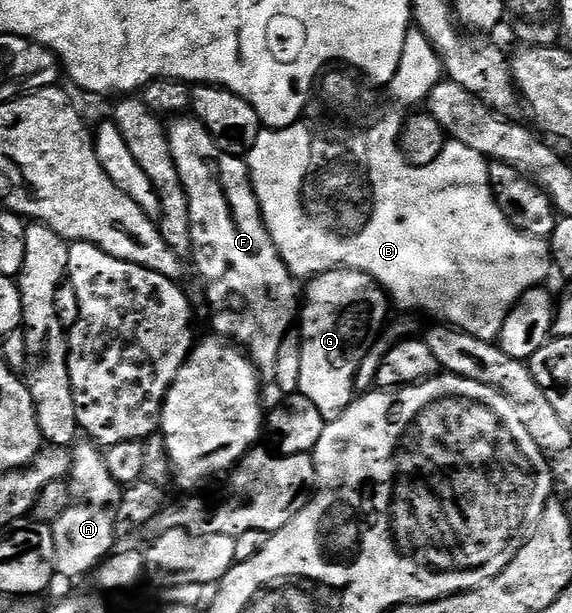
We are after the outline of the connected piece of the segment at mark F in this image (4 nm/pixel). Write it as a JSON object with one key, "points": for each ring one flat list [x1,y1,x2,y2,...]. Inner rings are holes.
{"points":[[187,118,172,119,175,121,169,124,167,137,173,162,177,162,177,170,181,174,181,182,189,198,190,255,195,256,195,264,203,275,204,286,207,287,207,304,211,307,214,335,234,341,253,361,262,383,268,386,274,385,277,353,281,350,281,342,285,334,292,331,294,324,291,323,294,320,296,323,297,313,301,308,300,285,285,266,269,230,263,224,261,206,257,202,251,185,251,175,247,169,246,159,225,154,225,150,221,150,221,146,213,142,213,138,203,129,198,120,183,119]]}

